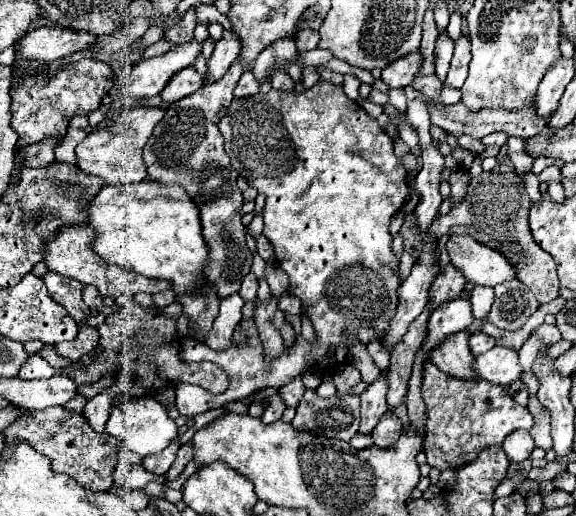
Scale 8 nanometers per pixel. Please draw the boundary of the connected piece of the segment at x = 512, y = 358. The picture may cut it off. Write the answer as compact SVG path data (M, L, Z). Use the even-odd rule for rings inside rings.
M494 346L486 354L476 356L476 372L482 380L488 380L492 384L508 386L514 380L520 378L520 362L518 362L518 350Z

